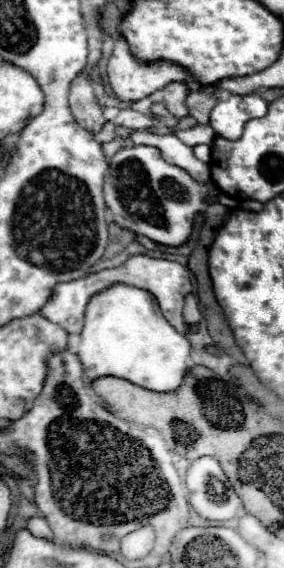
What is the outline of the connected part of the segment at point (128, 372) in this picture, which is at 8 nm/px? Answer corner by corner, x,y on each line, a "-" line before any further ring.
112,285
108,291
102,291
90,299
86,307
86,323
80,333
78,357
84,367
88,383
96,381
98,377
114,375
114,377
132,381
144,389
162,391
162,393
176,391
182,385
192,365
190,363
190,341
184,335
180,335
174,327
170,327
170,323
162,317
156,299
152,299
148,291
128,287
128,285

